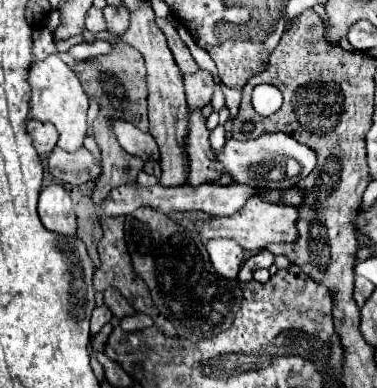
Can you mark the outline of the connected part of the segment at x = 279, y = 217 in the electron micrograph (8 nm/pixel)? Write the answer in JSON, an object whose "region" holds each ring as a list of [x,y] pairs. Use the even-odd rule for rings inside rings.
{"region":[[[253,197],[247,201],[245,209],[241,213],[235,213],[233,217],[213,217],[211,221],[197,223],[197,231],[201,233],[203,239],[233,239],[237,241],[243,249],[247,251],[261,251],[269,243],[293,243],[297,239],[297,209],[285,207],[285,205],[275,205],[267,203],[259,197]]]}

